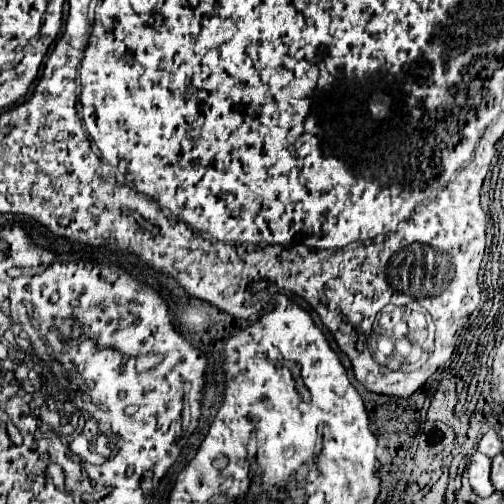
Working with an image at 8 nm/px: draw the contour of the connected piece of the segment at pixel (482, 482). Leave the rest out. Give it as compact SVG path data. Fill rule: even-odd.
M474 452L468 464L468 478L478 496L490 496L494 492L494 486L490 484L490 458L482 452Z

